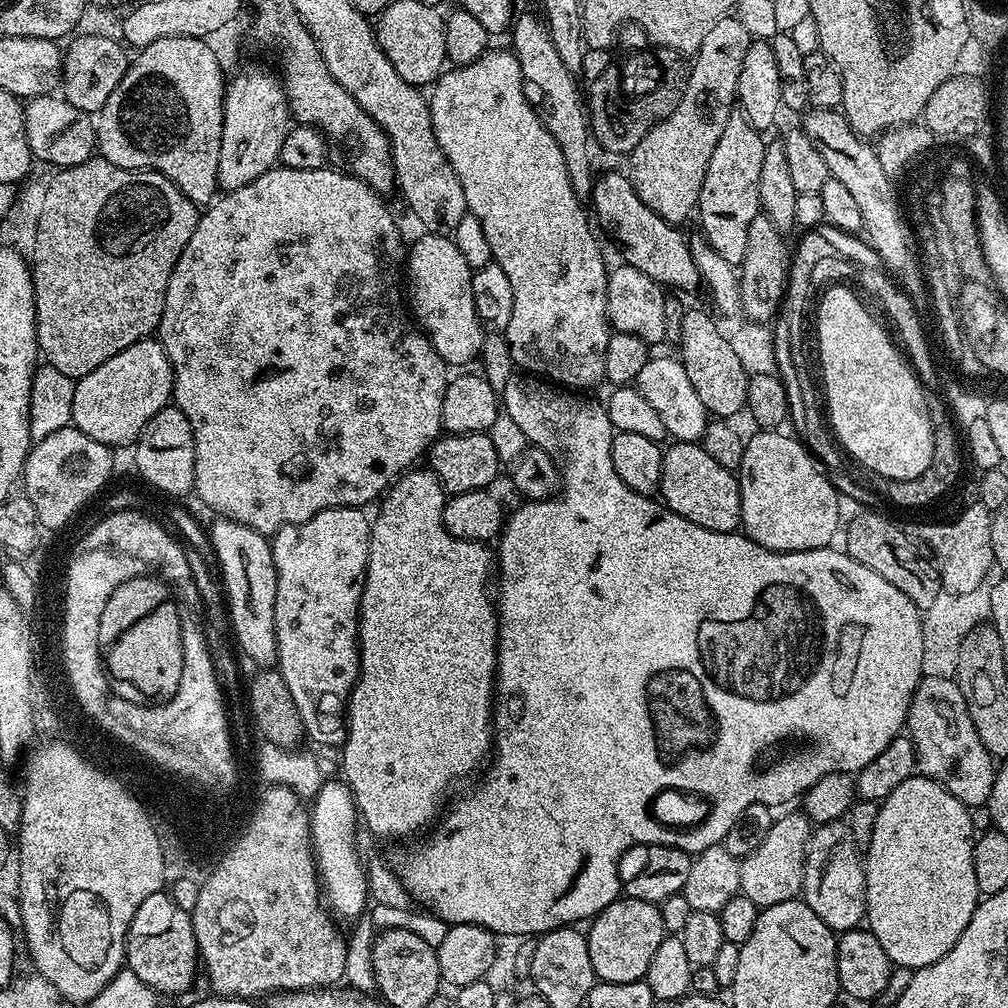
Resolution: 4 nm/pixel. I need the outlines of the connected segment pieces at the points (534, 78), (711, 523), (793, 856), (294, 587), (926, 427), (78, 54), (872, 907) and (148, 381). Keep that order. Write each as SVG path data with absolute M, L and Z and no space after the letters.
M539 15L515 17L510 29L512 36L511 51L516 53L518 66L522 70L525 81L532 84L540 91L540 104L538 111L540 121L544 123L545 130L552 135L554 142L558 142L558 150L562 150L562 158L566 158L566 172L570 174L570 186L574 186L574 194L581 198L588 198L592 195L592 185L594 183L594 171L592 172L592 152L588 149L590 145L590 129L588 117L586 115L586 104L582 99L582 88L576 85L577 77L570 70L566 70L566 65L562 63L562 58L558 58L558 50L554 50L554 42L548 33L548 25Z
M672 442L669 448L663 449L662 478L658 496L674 514L694 522L694 526L702 526L715 532L735 532L741 527L740 522L740 482L737 473L726 466L718 466L710 454L696 442Z
M803 811L777 815L770 826L770 834L762 838L762 846L740 860L740 892L743 896L750 898L759 909L797 899L804 886L806 850L813 831L814 825Z
M327 508L314 518L310 518L301 524L287 524L282 526L271 537L272 557L276 567L276 609L274 618L276 619L276 660L278 661L278 671L286 682L290 694L294 698L294 706L298 706L298 714L302 714L304 731L307 739L317 740L320 744L343 745L348 737L348 729L343 723L331 724L324 720L324 712L320 709L320 696L341 696L347 697L351 693L352 687L356 684L356 679L360 676L360 599L364 589L364 576L368 573L368 537L370 535L370 516L367 516L364 508Z
M833 286L827 289L824 295L819 298L816 312L815 343L818 345L818 368L820 372L821 370L824 371L824 382L822 378L822 396L826 401L826 416L830 421L831 431L834 433L839 447L843 449L849 457L852 455L862 467L869 468L870 471L877 472L878 475L884 476L883 479L885 481L918 478L918 474L922 474L922 470L926 470L926 466L930 466L930 458L934 454L932 423L928 417L928 407L924 401L926 395L925 389L920 389L920 386L922 386L921 381L917 379L916 373L906 363L905 357L902 355L901 349L894 343L893 337L891 336L890 338L884 333L883 326L864 309L863 302L860 301L850 289L844 287L848 286Z
M104 34L75 35L65 49L64 71L62 73L62 95L72 106L89 114L99 113L106 99L117 89L130 63L127 49Z
M919 774L906 778L906 782L902 782L902 786L894 786L892 793L884 800L879 801L877 808L880 809L877 810L876 821L872 824L872 837L868 840L868 852L866 848L866 855L862 860L864 881L866 882L866 927L869 932L874 934L874 938L878 938L878 942L882 942L882 950L886 950L886 954L897 969L908 968L907 970L915 970L925 968L941 960L952 949L954 942L958 942L962 930L966 930L977 904L982 899L978 890L978 882L974 878L973 813L954 794L950 794L950 790L943 788L938 781Z
M159 339L134 342L122 354L114 354L114 358L102 362L98 370L90 370L90 374L75 381L71 427L113 450L135 445L146 422L158 410L169 407L174 396L172 381L172 364Z

